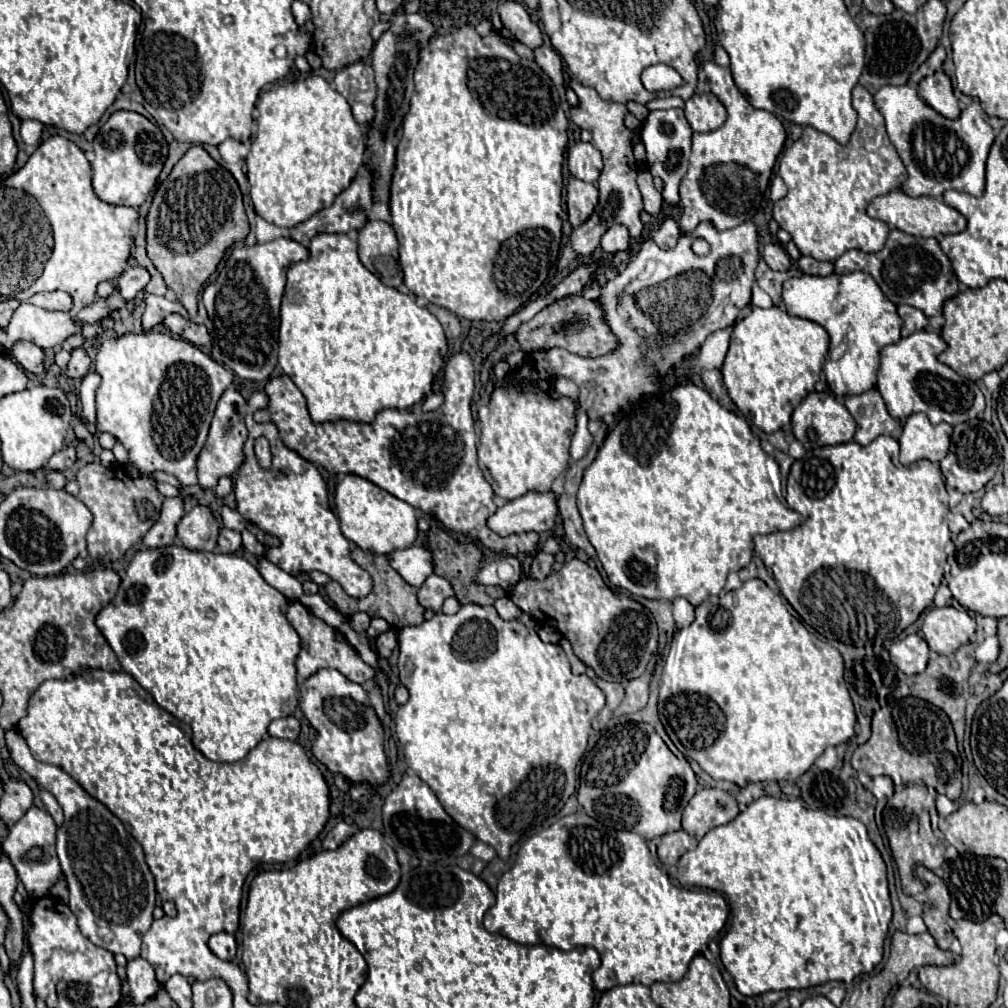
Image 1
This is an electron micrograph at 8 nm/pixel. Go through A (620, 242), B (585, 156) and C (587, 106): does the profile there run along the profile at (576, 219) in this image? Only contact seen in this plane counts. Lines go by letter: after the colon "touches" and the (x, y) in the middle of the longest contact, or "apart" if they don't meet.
A: apart
B: touches (583, 180)
C: touches (594, 207)

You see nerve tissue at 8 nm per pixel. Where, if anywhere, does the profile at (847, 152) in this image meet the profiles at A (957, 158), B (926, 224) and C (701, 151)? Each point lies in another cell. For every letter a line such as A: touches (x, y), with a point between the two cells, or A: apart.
A: touches (899, 159)
B: touches (877, 218)
C: touches (781, 152)

